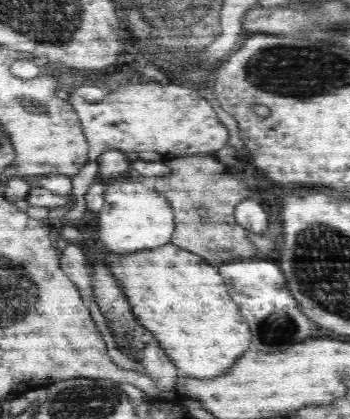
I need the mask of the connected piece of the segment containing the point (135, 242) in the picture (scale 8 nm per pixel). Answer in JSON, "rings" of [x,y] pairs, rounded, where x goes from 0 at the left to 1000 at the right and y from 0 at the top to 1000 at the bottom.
{"rings":[[[409,422],[346,427],[300,446],[294,499],[280,506],[277,561],[311,599],[334,609],[363,609],[380,599],[409,599],[471,585],[491,575],[500,508],[469,465],[434,446],[429,430]]]}

